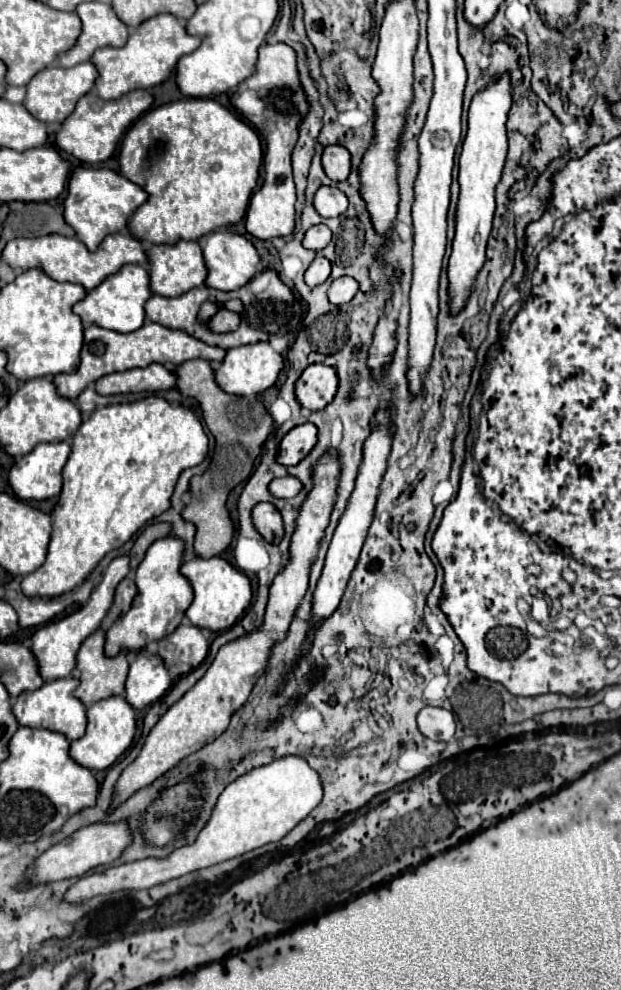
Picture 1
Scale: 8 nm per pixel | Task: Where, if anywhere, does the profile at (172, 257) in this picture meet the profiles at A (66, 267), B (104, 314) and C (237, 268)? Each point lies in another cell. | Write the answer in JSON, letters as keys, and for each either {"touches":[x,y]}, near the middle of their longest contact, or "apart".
{"A":{"touches":[147,257]},"B":{"touches":[149,281]},"C":{"touches":[205,263]}}

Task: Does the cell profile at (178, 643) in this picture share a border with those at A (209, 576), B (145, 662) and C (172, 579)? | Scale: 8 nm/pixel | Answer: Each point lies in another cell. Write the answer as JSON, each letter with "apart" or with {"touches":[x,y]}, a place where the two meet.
{"A":{"touches":[195,625]},"B":{"touches":[165,666]},"C":{"touches":[171,632]}}

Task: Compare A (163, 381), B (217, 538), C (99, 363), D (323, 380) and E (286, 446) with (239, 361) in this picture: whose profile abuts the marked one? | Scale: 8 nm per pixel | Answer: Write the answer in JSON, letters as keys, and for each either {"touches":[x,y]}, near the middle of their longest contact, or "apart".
{"A":"apart","B":{"touches":[223,389]},"C":{"touches":[223,358]},"D":"apart","E":"apart"}

